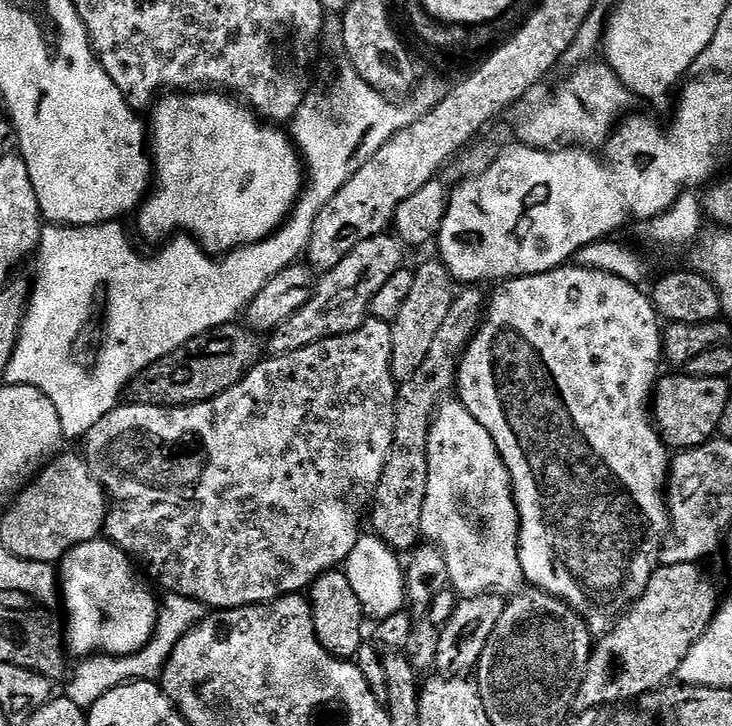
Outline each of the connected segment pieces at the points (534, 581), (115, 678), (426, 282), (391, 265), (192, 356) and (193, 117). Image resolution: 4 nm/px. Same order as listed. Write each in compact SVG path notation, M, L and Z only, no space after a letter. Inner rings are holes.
M575 262L542 274L517 276L503 281L497 288L500 289L487 301L480 328L460 360L458 398L466 410L470 410L470 414L474 414L482 426L486 426L486 434L494 438L494 446L512 479L512 493L516 495L516 509L520 515L520 565L525 581L531 587L549 592L557 600L571 602L582 613L585 621L615 621L646 590L657 567L662 545L670 532L666 503L670 449L657 432L650 411L652 393L656 381L662 375L660 364L664 360L664 334L660 315L649 293L645 289L643 292L643 287L597 268L584 268Z
M175 594L165 595L159 601L158 607L160 613L156 619L156 629L149 644L142 646L142 650L138 650L129 656L97 654L81 659L79 661L80 666L76 670L74 668L71 675L67 677L68 692L66 692L66 699L74 702L74 706L87 710L94 706L94 702L98 702L98 698L110 694L110 690L114 690L118 686L130 684L133 680L159 681L164 675L164 667L170 658L170 654L174 654L174 646L178 646L180 639L198 621L204 619L206 609L196 600Z
M433 258L425 262L421 268L414 271L414 286L410 289L410 298L398 310L398 318L391 321L392 326L392 378L403 382L411 378L418 366L426 359L430 345L434 343L435 336L442 322L446 322L446 314L450 314L450 306L456 298L457 289L450 270L439 259Z
M394 234L366 238L366 242L354 246L354 250L350 250L350 254L346 254L346 258L338 262L338 266L319 277L310 302L306 302L306 306L302 306L298 314L286 318L282 326L270 333L266 340L267 351L269 348L269 353L285 356L294 350L302 350L302 346L322 342L331 336L350 334L361 328L364 321L369 319L368 307L374 294L382 290L390 274L405 267L404 252L406 253L406 246Z
M240 322L212 328L198 338L186 342L178 350L158 358L128 385L126 396L133 404L159 408L184 408L188 404L201 404L218 394L230 390L251 368L262 359L262 340L251 328Z
M189 90L183 94L164 94L150 109L150 155L154 169L154 187L150 195L138 209L140 232L148 240L164 242L173 234L190 234L192 239L209 254L227 254L236 248L245 248L247 244L258 243L272 235L293 212L301 192L306 187L306 169L302 157L292 137L283 127L265 122L252 111L249 105L241 102L235 95L220 90Z

